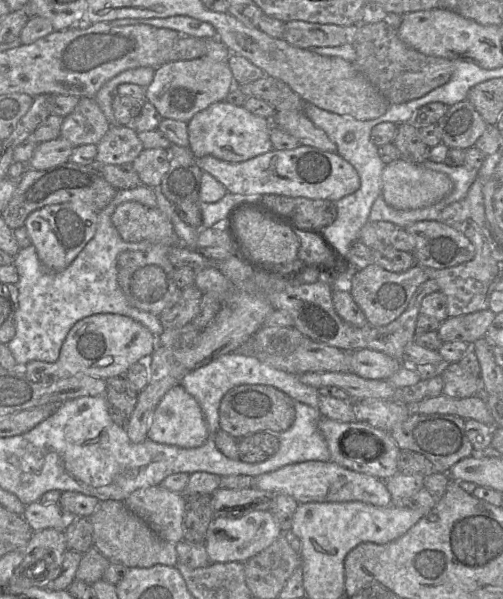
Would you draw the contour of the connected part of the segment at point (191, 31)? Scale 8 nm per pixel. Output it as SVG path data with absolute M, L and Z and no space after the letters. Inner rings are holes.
M172 16L167 18L125 18L109 22L112 26L150 25L178 32L182 36L203 39L217 38L215 28L207 22L202 22L188 16Z

